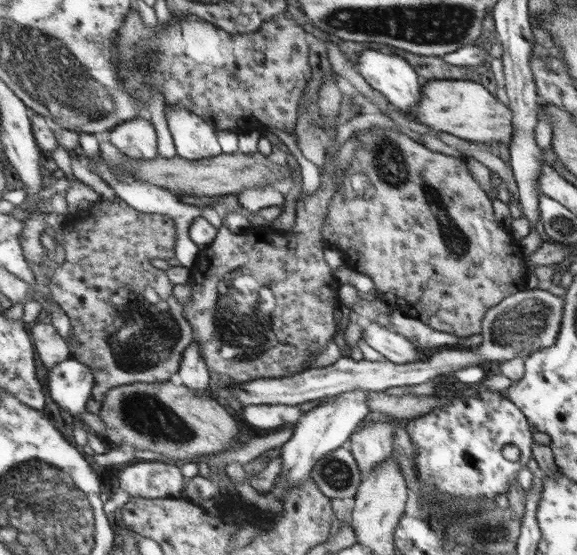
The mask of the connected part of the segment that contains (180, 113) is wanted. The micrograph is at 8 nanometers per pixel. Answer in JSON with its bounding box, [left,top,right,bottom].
[164,104,223,160]

